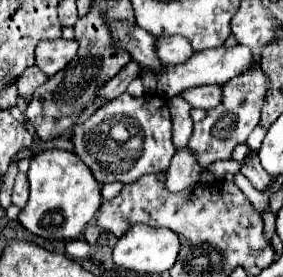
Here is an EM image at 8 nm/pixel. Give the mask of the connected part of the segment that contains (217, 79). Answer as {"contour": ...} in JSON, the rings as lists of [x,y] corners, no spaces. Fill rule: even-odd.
{"contour":[[[236,45],[236,47],[218,47],[218,49],[208,49],[208,51],[198,51],[194,53],[192,59],[188,59],[188,63],[176,65],[176,67],[168,67],[162,75],[158,75],[158,91],[164,93],[164,97],[174,97],[190,87],[200,87],[200,85],[224,85],[228,83],[228,79],[234,79],[236,75],[252,69],[254,57],[252,51],[248,51],[248,47],[244,45]]]}

